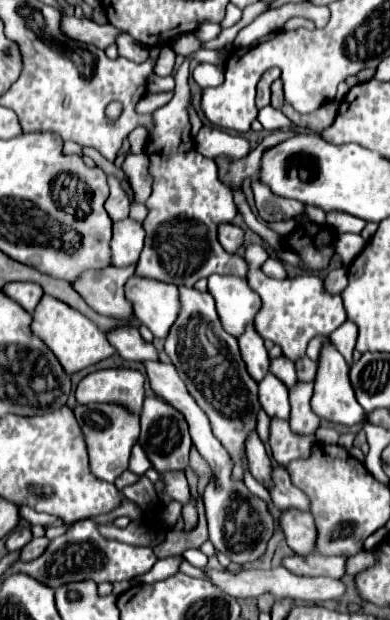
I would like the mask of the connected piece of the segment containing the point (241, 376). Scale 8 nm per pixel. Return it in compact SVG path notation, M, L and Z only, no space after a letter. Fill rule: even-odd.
M179 286L179 302L181 310L165 338L165 352L175 364L193 400L207 414L213 434L221 440L221 444L229 450L231 458L235 460L233 478L243 478L239 456L245 454L243 440L247 432L255 430L255 414L263 406L267 416L289 420L287 386L273 374L267 374L263 380L255 384L255 380L247 374L243 360L239 356L237 338L233 338L223 330L219 316L215 312L215 300L209 292L199 292L189 286ZM257 388L259 388L259 400L257 400Z

